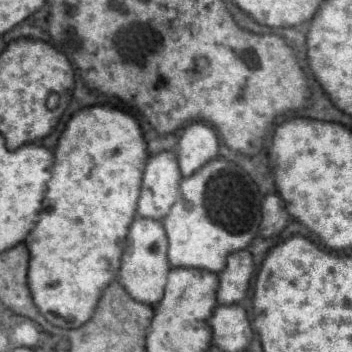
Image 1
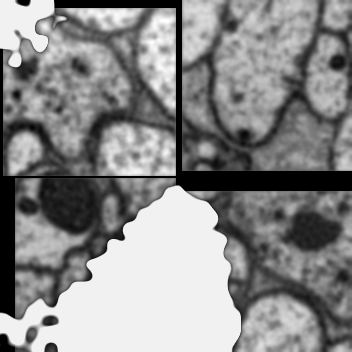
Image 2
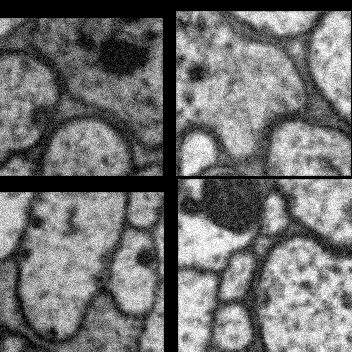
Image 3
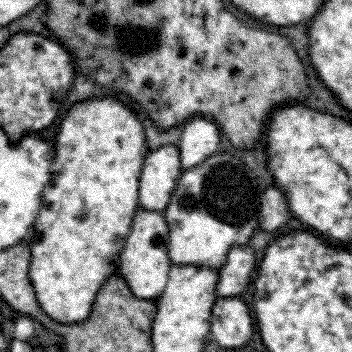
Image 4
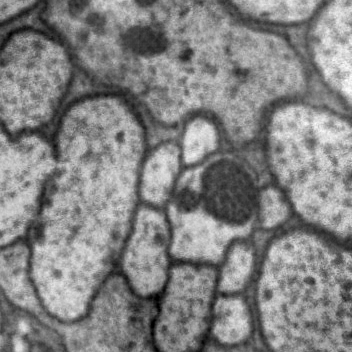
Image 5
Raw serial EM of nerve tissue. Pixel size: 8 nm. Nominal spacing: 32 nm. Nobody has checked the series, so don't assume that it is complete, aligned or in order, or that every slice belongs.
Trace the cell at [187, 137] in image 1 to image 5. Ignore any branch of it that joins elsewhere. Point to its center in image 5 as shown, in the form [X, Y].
[202, 138]

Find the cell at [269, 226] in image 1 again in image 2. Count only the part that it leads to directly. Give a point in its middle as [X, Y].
[113, 220]

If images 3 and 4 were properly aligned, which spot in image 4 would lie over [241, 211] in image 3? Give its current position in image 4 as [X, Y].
[240, 208]

